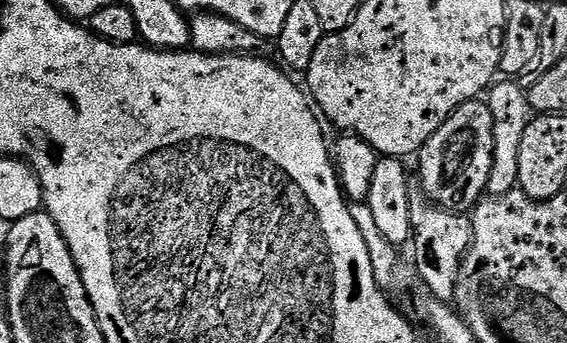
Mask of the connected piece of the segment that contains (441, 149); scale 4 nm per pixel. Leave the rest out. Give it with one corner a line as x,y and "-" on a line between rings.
473,100
462,104
434,132
434,136
424,145
418,155
420,161
420,182
425,198
429,202
444,207
445,210
468,212
476,203
485,197
488,181
490,180
490,168
494,164
494,120
490,116
490,108
487,101

